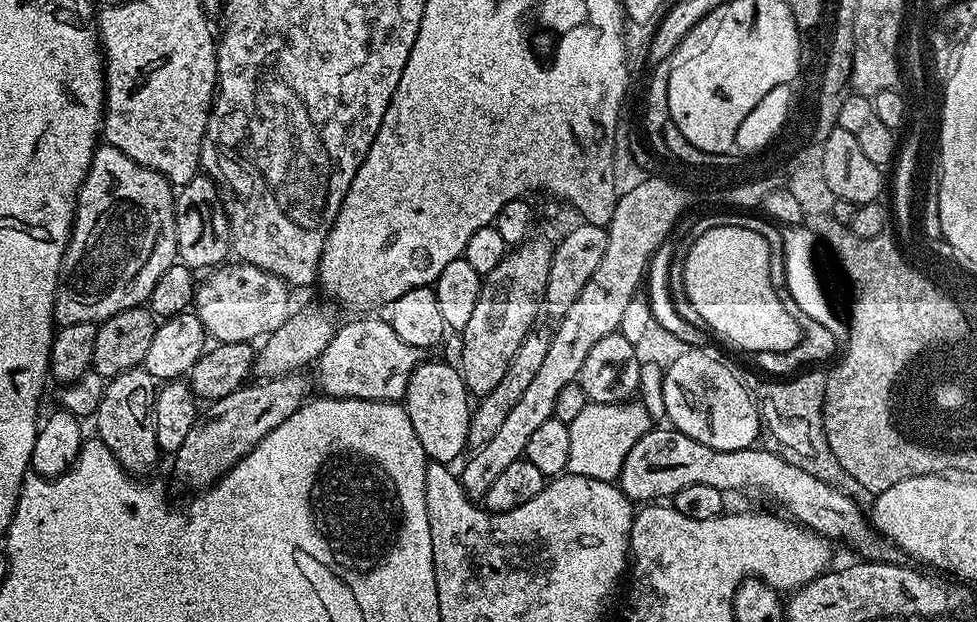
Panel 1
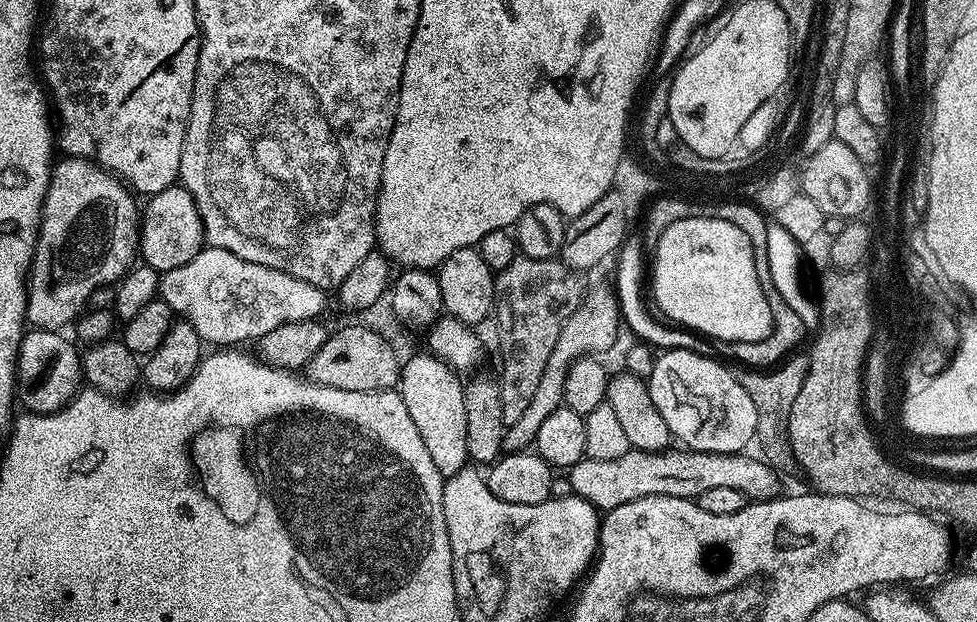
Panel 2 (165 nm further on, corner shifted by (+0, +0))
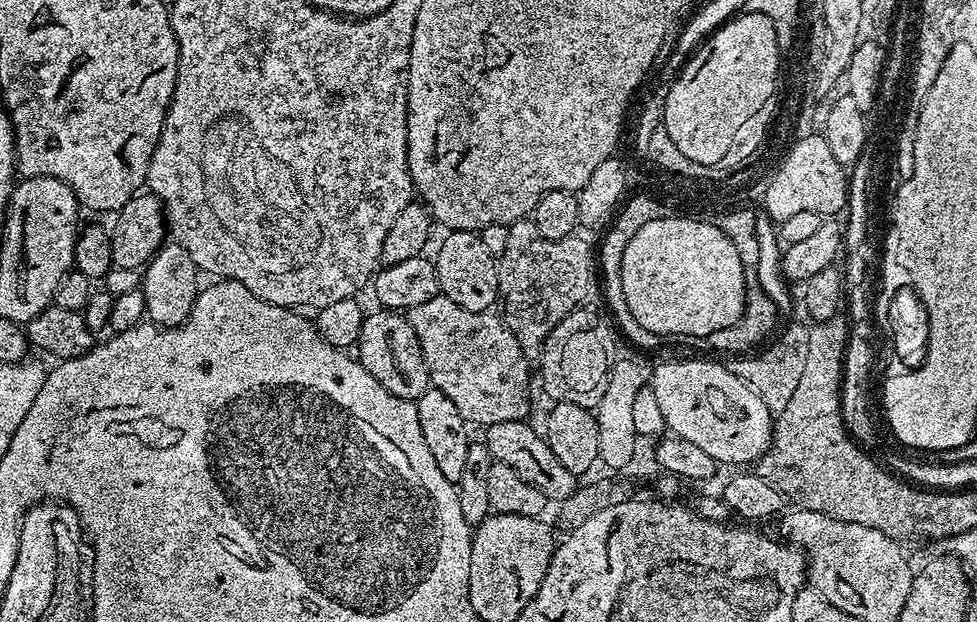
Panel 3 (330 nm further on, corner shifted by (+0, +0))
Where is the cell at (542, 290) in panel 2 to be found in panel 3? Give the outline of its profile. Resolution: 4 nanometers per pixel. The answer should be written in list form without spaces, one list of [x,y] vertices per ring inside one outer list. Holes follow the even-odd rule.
[[[532,219],[515,220],[508,225],[506,250],[498,257],[499,299],[504,300],[504,325],[518,338],[524,355],[539,357],[546,338],[576,308],[585,307],[592,295],[599,293],[602,280],[598,275],[598,256],[580,234],[561,240],[542,238]]]

